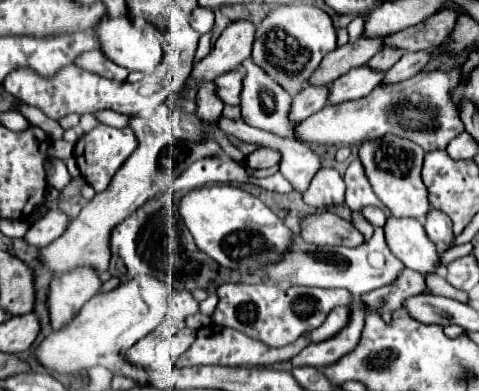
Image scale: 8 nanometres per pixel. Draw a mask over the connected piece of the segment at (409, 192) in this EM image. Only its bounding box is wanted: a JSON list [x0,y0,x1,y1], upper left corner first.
[359,133,431,219]

